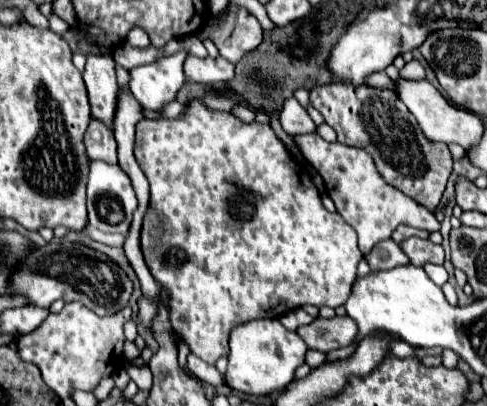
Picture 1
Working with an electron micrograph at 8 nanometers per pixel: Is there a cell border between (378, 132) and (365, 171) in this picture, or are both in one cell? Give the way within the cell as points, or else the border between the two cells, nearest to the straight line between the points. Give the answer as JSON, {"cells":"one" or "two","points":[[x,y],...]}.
{"cells":"two","points":[[337,141],[345,146],[354,146],[368,152],[373,157],[375,166],[379,174],[385,179],[385,182],[398,188],[405,196],[413,199]]}

